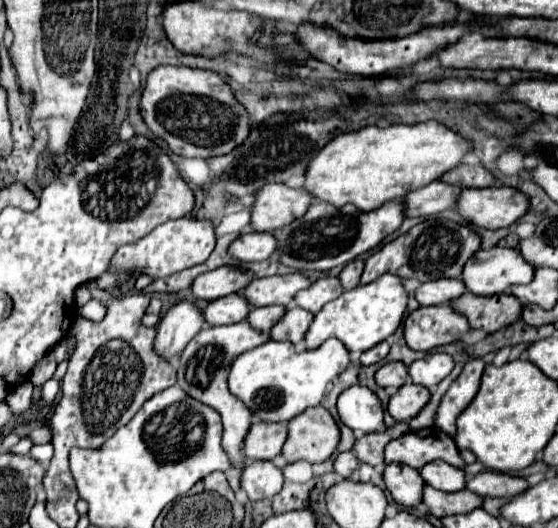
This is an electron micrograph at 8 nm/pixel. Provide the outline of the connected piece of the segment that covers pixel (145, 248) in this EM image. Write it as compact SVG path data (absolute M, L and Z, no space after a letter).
M179 218L179 220L169 220L161 226L157 226L151 234L145 238L125 244L117 250L117 256L111 260L111 268L97 278L97 284L101 290L107 290L111 286L117 286L117 278L127 272L127 274L145 274L151 280L157 278L167 278L175 272L181 272L185 268L203 264L209 254L215 248L215 232L213 224L209 220L195 220L195 218Z

